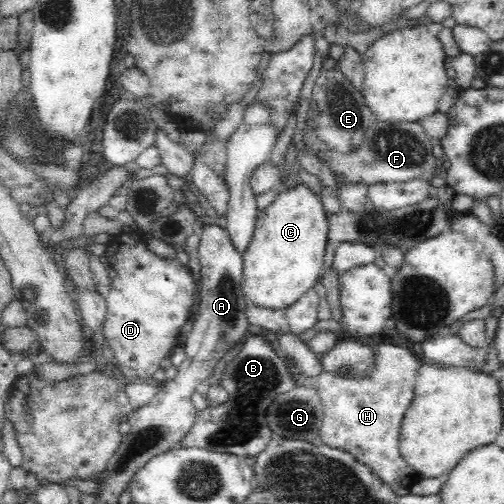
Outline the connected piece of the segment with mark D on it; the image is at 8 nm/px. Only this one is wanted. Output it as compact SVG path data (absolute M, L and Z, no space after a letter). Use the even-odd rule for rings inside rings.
M124 230L108 237L104 261L114 267L117 278L107 296L103 337L114 362L132 368L138 381L154 381L160 361L182 342L183 330L191 320L195 281L187 265L177 259L160 258L148 249L140 230Z

